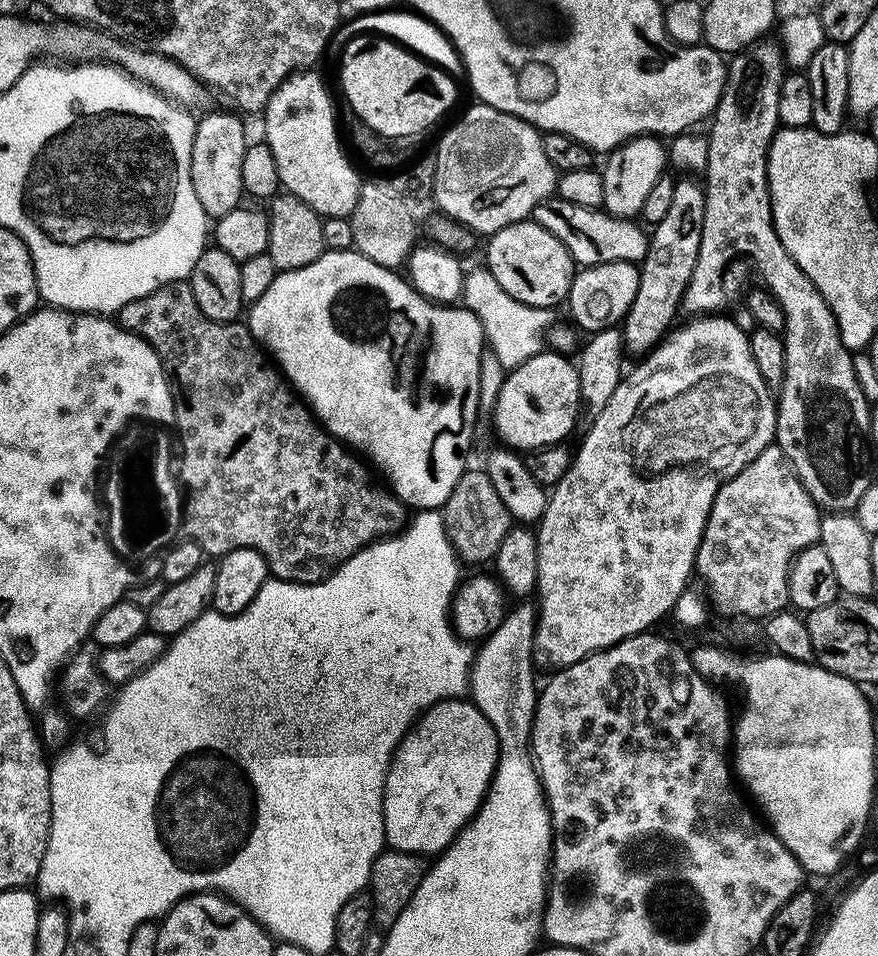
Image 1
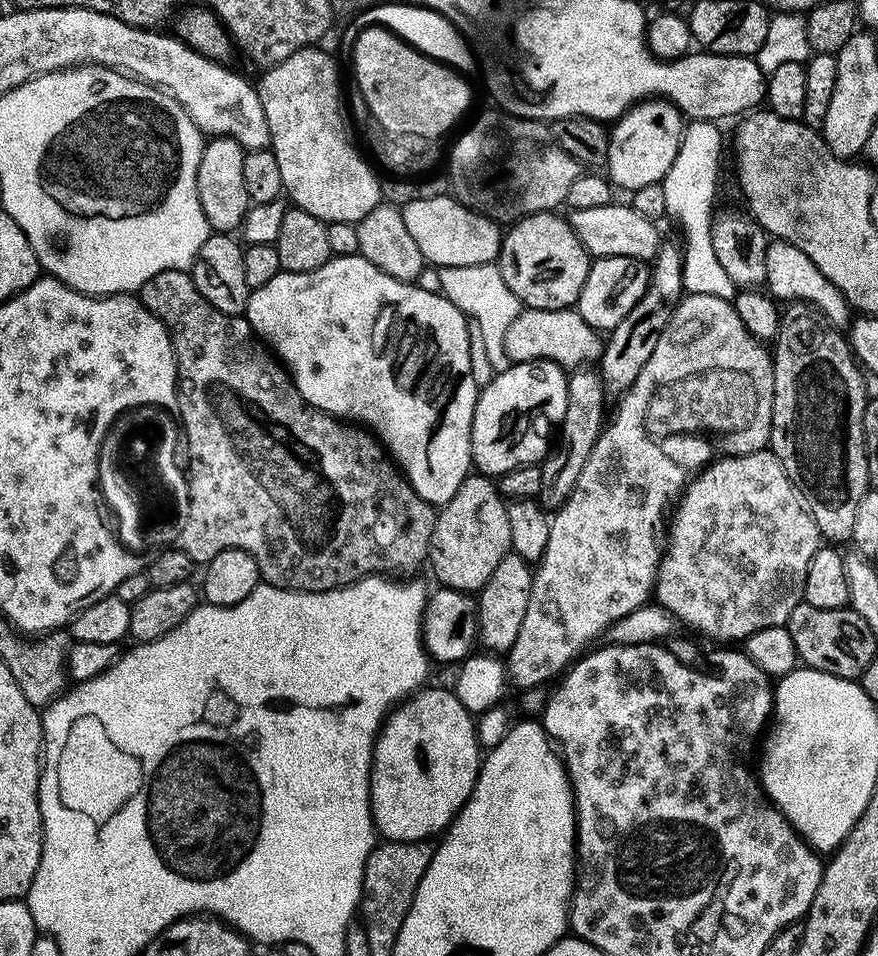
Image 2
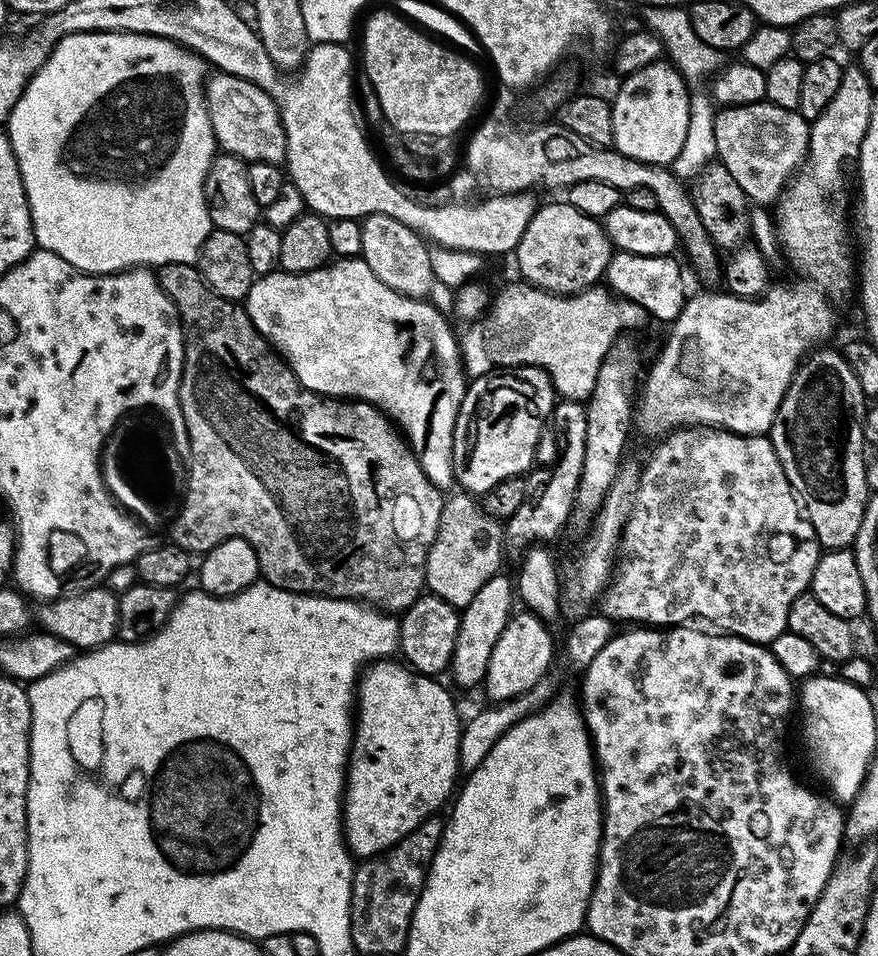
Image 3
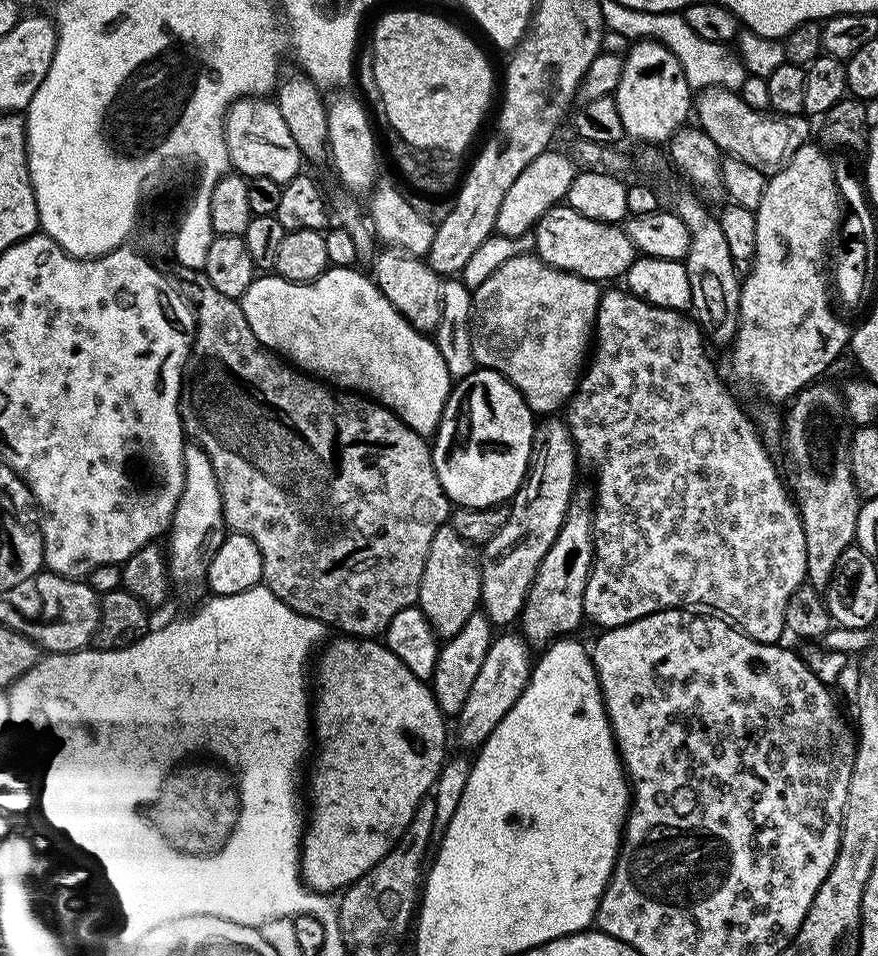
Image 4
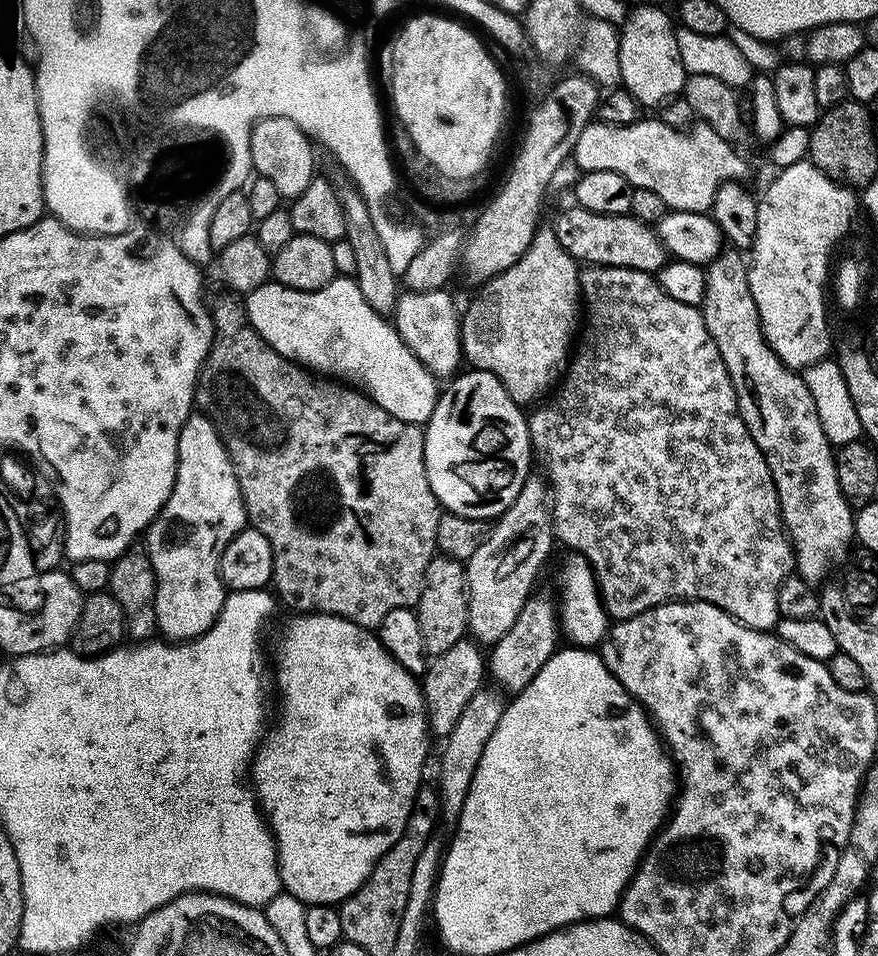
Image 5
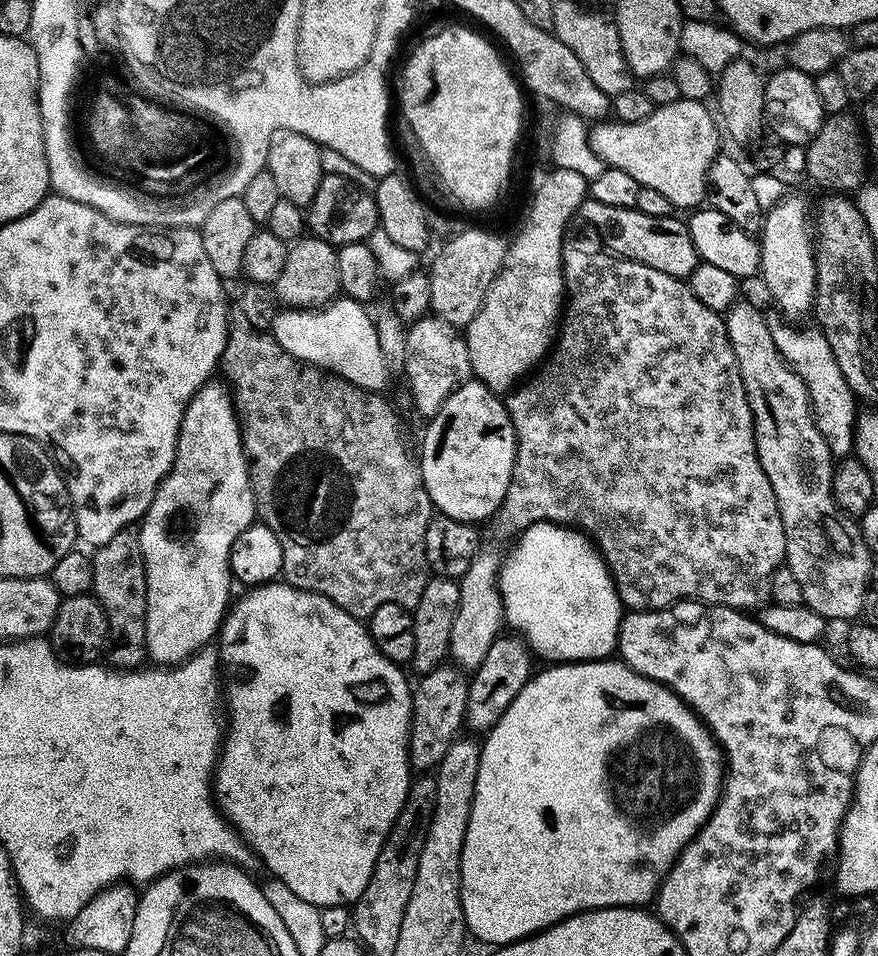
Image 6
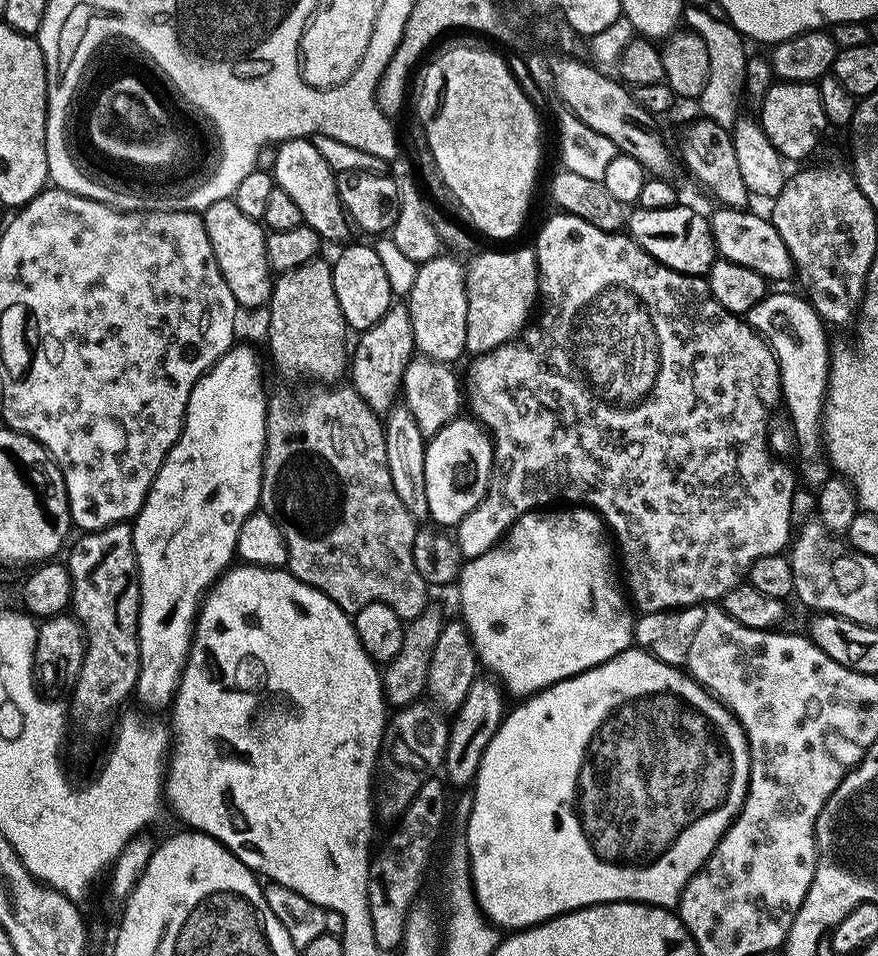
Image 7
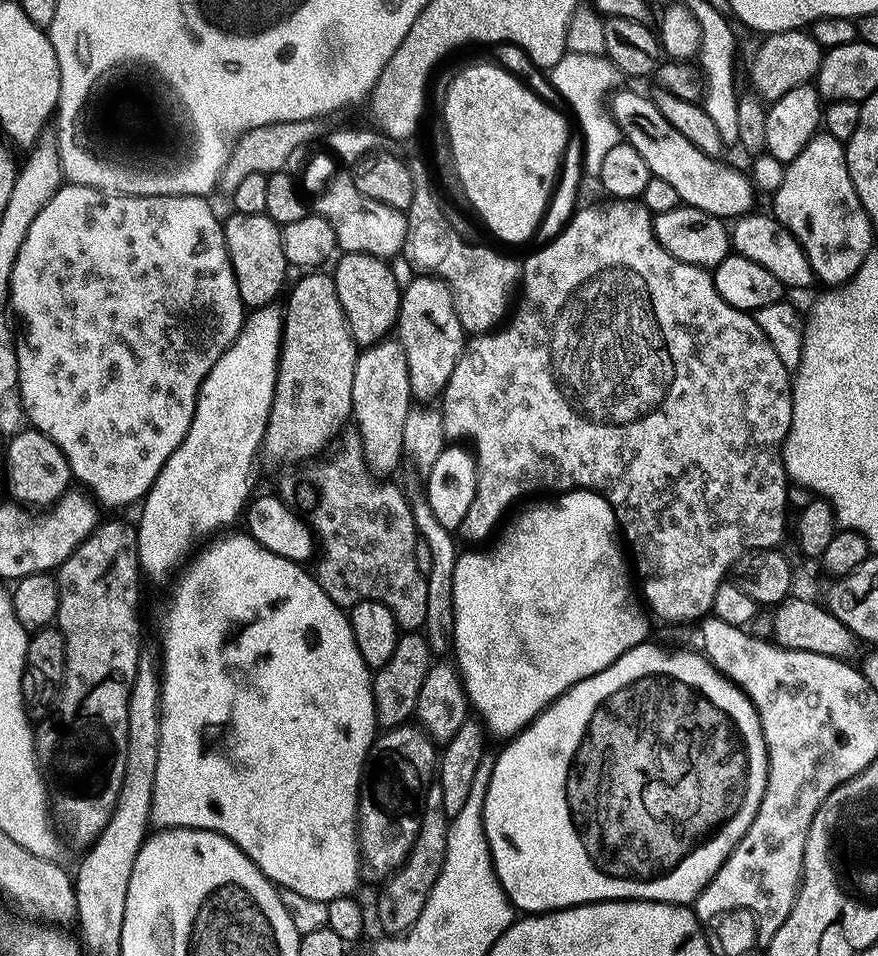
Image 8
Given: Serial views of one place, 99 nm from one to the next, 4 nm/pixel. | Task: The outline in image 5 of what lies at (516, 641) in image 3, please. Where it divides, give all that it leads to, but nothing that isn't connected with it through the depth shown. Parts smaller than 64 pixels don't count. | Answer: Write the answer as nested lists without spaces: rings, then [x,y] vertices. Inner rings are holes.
[[[485,686],[479,688],[466,702],[466,710],[462,710],[454,730],[443,737],[444,749],[440,752],[440,807],[438,809],[441,817],[445,816],[449,822],[459,820],[462,814],[462,806],[466,802],[466,794],[470,790],[470,782],[474,782],[474,774],[478,770],[478,762],[482,762],[482,750],[486,750],[486,742],[490,742],[490,734],[498,730],[498,722],[502,718],[506,707],[506,700],[495,687]]]

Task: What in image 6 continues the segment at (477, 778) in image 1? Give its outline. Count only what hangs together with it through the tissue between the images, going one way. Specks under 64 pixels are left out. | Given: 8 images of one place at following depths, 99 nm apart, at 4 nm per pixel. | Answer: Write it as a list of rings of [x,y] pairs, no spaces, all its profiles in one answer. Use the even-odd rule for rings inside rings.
[[[283,582],[258,584],[247,589],[240,601],[229,607],[224,623],[220,626],[219,639],[224,639],[222,668],[228,671],[226,684],[226,735],[222,740],[222,751],[216,761],[214,773],[214,799],[221,816],[235,828],[249,849],[269,868],[271,875],[281,880],[299,898],[316,904],[319,909],[326,906],[355,905],[357,898],[366,890],[370,874],[378,862],[378,854],[392,833],[398,814],[404,809],[408,791],[414,779],[414,769],[408,758],[408,731],[412,721],[412,688],[404,677],[405,669],[390,662],[374,646],[367,627],[356,617],[346,614],[330,598],[306,590],[298,590]]]

